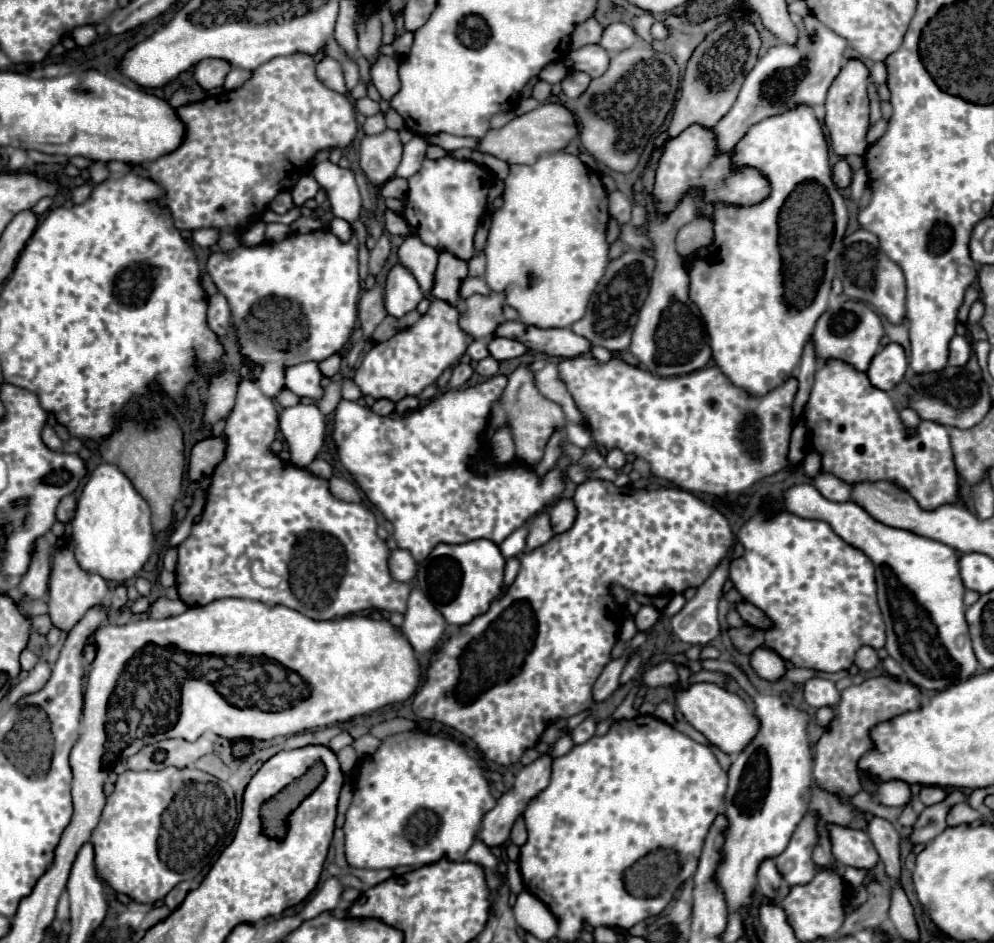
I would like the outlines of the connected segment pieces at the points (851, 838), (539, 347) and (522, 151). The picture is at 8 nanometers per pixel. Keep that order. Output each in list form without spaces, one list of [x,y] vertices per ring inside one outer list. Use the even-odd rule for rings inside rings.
[[[828,824],[826,828],[832,842],[832,854],[840,864],[868,870],[874,868],[874,864],[878,862],[878,852],[874,850],[874,844],[864,830],[834,824]]]
[[[502,322],[494,330],[494,336],[518,340],[530,350],[558,358],[576,358],[590,350],[590,342],[574,334],[570,328],[542,330],[536,326],[526,326],[522,322]]]
[[[550,102],[550,104],[540,104],[536,110],[514,118],[500,130],[490,130],[482,138],[478,148],[508,164],[534,164],[542,152],[544,154],[560,152],[576,136],[578,136],[578,128],[576,128],[574,114],[566,106]]]

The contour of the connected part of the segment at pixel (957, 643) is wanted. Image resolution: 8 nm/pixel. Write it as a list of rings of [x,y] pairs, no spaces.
[[[796,484],[788,488],[782,498],[782,508],[794,516],[824,520],[832,526],[832,530],[848,544],[860,548],[876,566],[876,584],[878,584],[878,604],[886,622],[886,650],[888,654],[904,668],[906,676],[912,684],[926,690],[944,690],[956,682],[962,682],[976,674],[978,660],[974,658],[968,626],[964,620],[964,584],[958,574],[958,556],[956,552],[936,540],[918,536],[914,532],[898,530],[874,520],[864,508],[856,502],[832,502],[826,500],[820,490],[812,484]]]

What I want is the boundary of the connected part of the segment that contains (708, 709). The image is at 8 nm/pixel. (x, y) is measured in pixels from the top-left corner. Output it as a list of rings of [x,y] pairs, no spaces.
[[[692,684],[686,692],[678,692],[676,706],[684,714],[684,718],[724,754],[742,752],[750,744],[750,738],[758,734],[758,716],[746,706],[746,702],[738,694],[732,694],[718,684]]]

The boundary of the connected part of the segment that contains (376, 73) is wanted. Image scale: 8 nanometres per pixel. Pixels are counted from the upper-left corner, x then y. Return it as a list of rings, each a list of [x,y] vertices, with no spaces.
[[[382,56],[372,66],[372,82],[378,88],[380,96],[384,100],[392,100],[394,94],[400,90],[400,78],[398,78],[398,60],[390,56]]]

